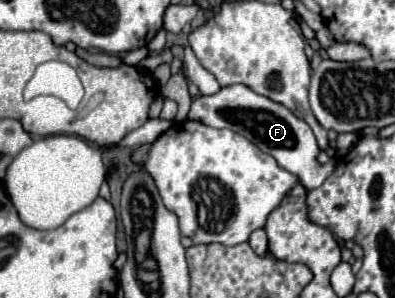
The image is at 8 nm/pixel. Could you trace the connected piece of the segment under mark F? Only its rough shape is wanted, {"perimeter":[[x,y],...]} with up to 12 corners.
{"perimeter":[[243,84],[195,98],[189,118],[249,138],[307,190],[319,164],[313,130]]}

